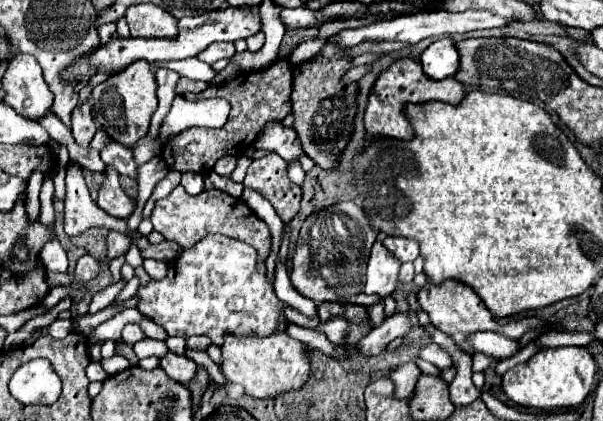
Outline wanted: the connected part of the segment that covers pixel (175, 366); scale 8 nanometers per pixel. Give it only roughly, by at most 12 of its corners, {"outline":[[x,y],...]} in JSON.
{"outline":[[168,351],[160,369],[186,385],[196,373],[196,363]]}

